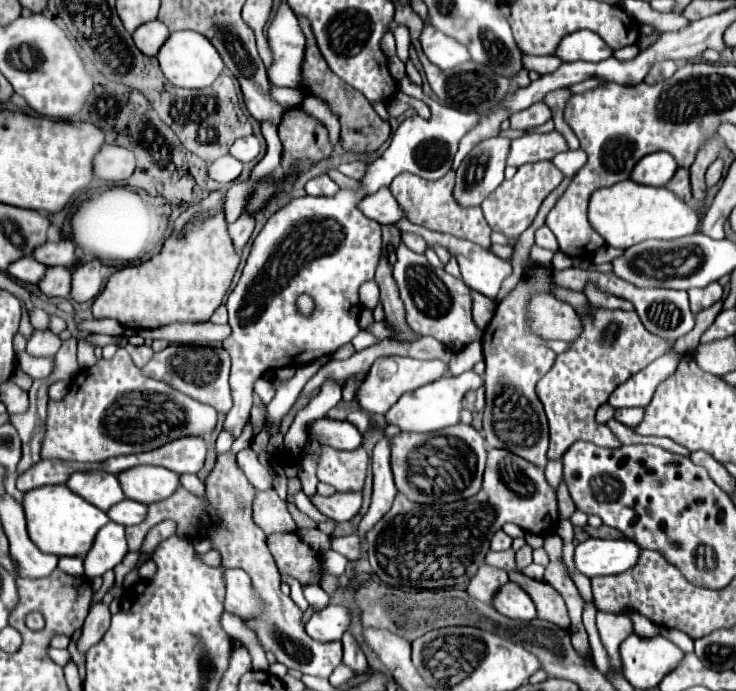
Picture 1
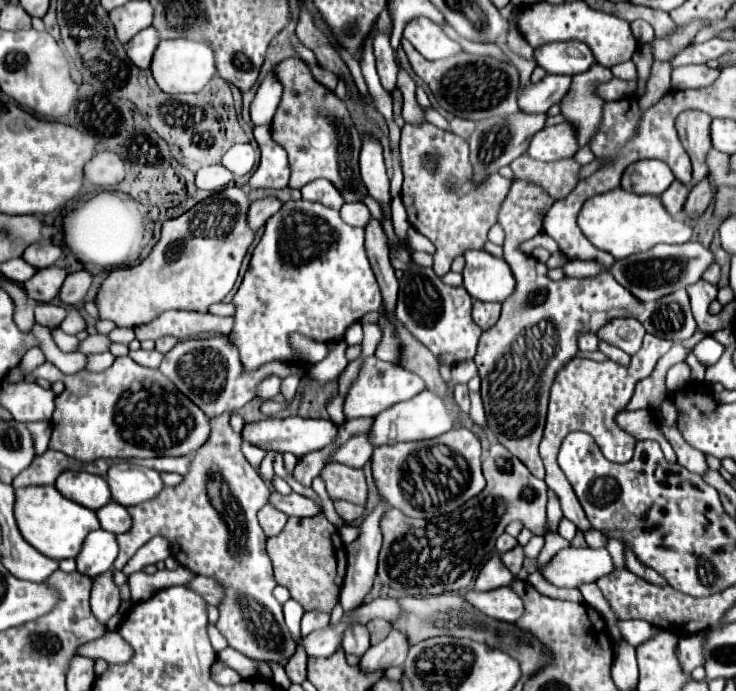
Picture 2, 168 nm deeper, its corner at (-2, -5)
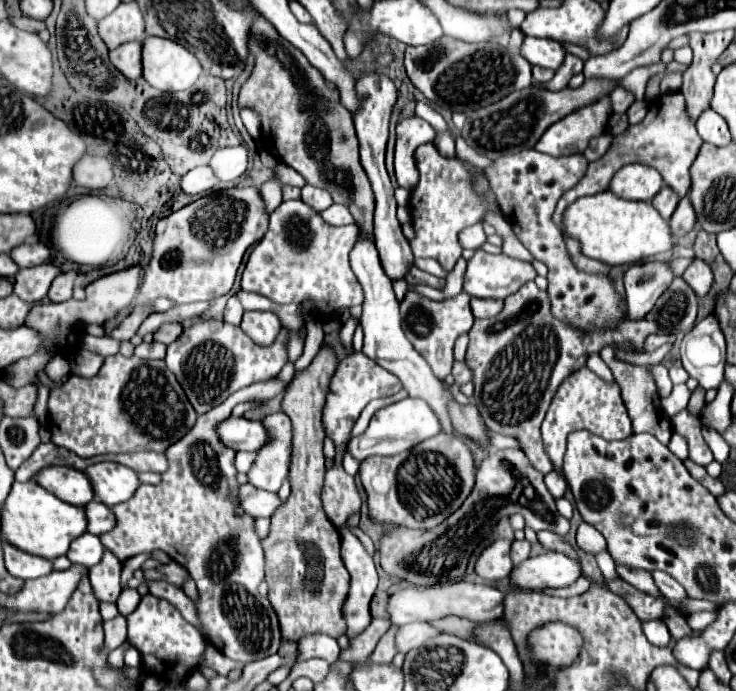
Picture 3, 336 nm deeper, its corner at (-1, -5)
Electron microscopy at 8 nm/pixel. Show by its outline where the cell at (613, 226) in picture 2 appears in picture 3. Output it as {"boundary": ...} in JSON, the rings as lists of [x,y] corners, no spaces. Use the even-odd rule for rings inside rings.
{"boundary":[[[600,192],[596,196],[582,196],[570,204],[564,212],[564,230],[572,238],[580,240],[582,252],[608,266],[642,262],[650,256],[668,252],[676,240],[670,232],[668,220],[664,220],[652,206],[652,202],[634,202],[618,198],[616,194]]]}

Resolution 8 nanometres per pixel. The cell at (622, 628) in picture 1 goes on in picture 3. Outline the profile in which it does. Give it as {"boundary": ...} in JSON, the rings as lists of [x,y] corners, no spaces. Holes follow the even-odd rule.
{"boundary":[[[652,620],[652,622],[644,622],[642,624],[642,630],[644,630],[644,636],[654,642],[654,646],[664,646],[666,642],[670,642],[670,634],[668,634],[668,628],[662,620]]]}

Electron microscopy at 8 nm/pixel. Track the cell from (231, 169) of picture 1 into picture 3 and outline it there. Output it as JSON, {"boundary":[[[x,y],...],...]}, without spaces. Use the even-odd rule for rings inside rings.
{"boundary":[[[198,166],[190,170],[186,176],[182,176],[182,190],[188,194],[210,192],[216,184],[218,184],[218,178],[210,166]]]}

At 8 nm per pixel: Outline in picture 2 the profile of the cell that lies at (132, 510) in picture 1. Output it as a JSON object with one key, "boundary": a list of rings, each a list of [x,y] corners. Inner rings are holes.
{"boundary":[[[107,502],[105,506],[101,506],[97,510],[97,518],[103,530],[113,532],[113,534],[121,534],[125,530],[129,530],[131,520],[125,508],[121,508],[117,502]]]}

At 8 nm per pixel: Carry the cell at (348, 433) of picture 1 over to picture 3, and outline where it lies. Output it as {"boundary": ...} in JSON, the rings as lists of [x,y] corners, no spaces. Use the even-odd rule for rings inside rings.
{"boundary":[[[230,416],[218,426],[220,440],[232,450],[260,450],[270,442],[268,430],[260,420],[246,420]]]}

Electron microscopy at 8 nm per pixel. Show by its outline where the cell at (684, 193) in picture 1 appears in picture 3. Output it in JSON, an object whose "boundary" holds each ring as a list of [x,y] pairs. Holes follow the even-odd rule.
{"boundary":[[[664,186],[656,196],[654,196],[654,200],[652,200],[652,204],[654,204],[654,208],[662,214],[662,218],[670,218],[672,216],[672,212],[676,210],[676,206],[678,206],[678,194],[670,188],[670,186]]]}

